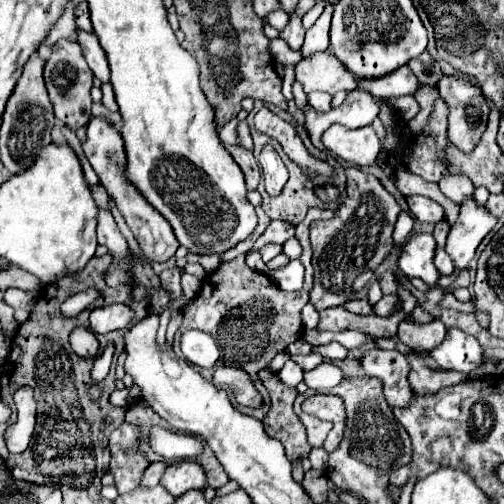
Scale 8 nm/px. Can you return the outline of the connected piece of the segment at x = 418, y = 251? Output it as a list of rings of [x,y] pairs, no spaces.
[[[411,234],[409,240],[401,246],[397,266],[405,276],[421,278],[429,286],[435,286],[435,282],[439,280],[439,272],[433,268],[433,256],[435,256],[433,236]]]

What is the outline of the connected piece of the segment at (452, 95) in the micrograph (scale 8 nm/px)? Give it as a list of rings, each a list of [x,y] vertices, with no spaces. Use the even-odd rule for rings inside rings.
[[[443,76],[437,88],[449,104],[449,140],[459,150],[471,152],[487,128],[489,104],[485,96],[479,86],[457,76]]]

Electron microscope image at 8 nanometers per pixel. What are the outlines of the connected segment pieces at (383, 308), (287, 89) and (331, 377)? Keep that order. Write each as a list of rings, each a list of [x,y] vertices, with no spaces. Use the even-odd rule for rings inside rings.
[[[383,295],[383,297],[372,305],[373,313],[378,316],[391,316],[398,310],[398,297],[396,295]]]
[[[295,65],[284,66],[284,77],[282,80],[282,94],[284,95],[287,101],[290,101],[294,98],[292,93],[292,85],[295,81],[294,67]]]
[[[323,362],[321,366],[305,372],[303,380],[313,390],[329,390],[329,388],[333,388],[335,384],[339,384],[343,380],[343,374],[335,364]]]

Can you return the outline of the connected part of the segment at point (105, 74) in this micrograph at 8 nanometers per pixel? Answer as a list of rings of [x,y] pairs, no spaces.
[[[77,30],[77,42],[83,48],[83,56],[89,64],[89,68],[93,70],[93,74],[101,80],[101,82],[109,82],[109,64],[107,64],[107,56],[97,40],[95,34]]]

